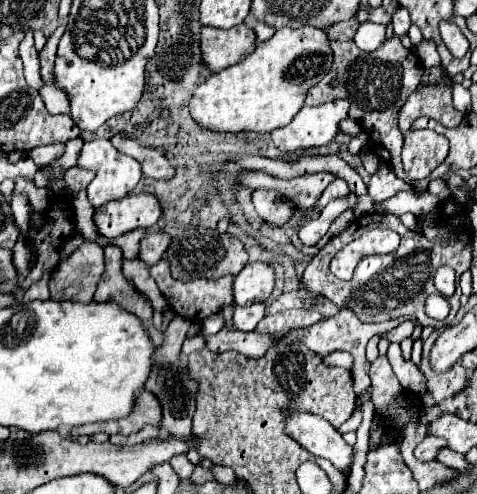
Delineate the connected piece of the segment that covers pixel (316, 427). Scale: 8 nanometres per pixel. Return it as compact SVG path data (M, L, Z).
M304 411L288 413L284 431L314 457L328 459L340 471L352 465L352 447L326 419L320 419L320 415Z

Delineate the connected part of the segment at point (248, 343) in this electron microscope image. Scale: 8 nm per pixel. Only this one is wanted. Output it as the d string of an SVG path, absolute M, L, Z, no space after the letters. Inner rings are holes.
M222 329L218 335L204 335L202 331L198 333L204 337L206 341L206 349L214 351L214 353L222 353L222 351L240 351L242 355L246 357L262 357L270 345L272 345L272 339L268 335L262 335L262 333L256 333L256 331L250 331L250 333L242 333L242 331L228 331L228 329Z

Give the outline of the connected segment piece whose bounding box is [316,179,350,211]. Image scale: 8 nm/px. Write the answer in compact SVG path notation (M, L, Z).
M336 179L336 181L332 181L330 185L328 185L328 193L322 193L322 197L318 199L318 203L316 203L316 209L318 211L322 211L324 207L326 207L326 203L328 201L332 201L332 199L338 199L338 197L348 197L348 185L346 185L346 181L342 181L342 179Z

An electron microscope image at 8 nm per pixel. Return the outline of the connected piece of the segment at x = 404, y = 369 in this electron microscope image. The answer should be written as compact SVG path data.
M390 343L388 347L388 361L402 387L410 389L416 395L422 395L426 391L424 377L411 360L402 359L400 343Z

